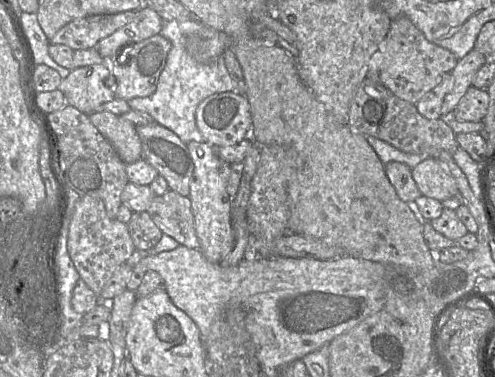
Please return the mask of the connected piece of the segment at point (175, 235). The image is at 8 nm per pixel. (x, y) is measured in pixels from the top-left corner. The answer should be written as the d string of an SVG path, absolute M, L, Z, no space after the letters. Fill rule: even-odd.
M168 190L162 196L153 198L147 212L163 234L182 246L200 249L189 197Z

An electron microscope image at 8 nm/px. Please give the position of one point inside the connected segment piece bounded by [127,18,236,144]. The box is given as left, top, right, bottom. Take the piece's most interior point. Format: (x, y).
(184, 83)

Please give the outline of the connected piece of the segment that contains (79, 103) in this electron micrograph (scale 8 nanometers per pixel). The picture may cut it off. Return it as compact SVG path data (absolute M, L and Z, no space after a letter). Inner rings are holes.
M108 62L74 68L67 78L62 79L58 89L67 105L90 115L97 112L100 105L116 98L114 87L107 85L111 74Z

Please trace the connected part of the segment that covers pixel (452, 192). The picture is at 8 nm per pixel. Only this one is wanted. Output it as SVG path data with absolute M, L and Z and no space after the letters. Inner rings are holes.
M427 158L412 169L413 179L423 196L440 202L458 194L455 179L436 158Z

